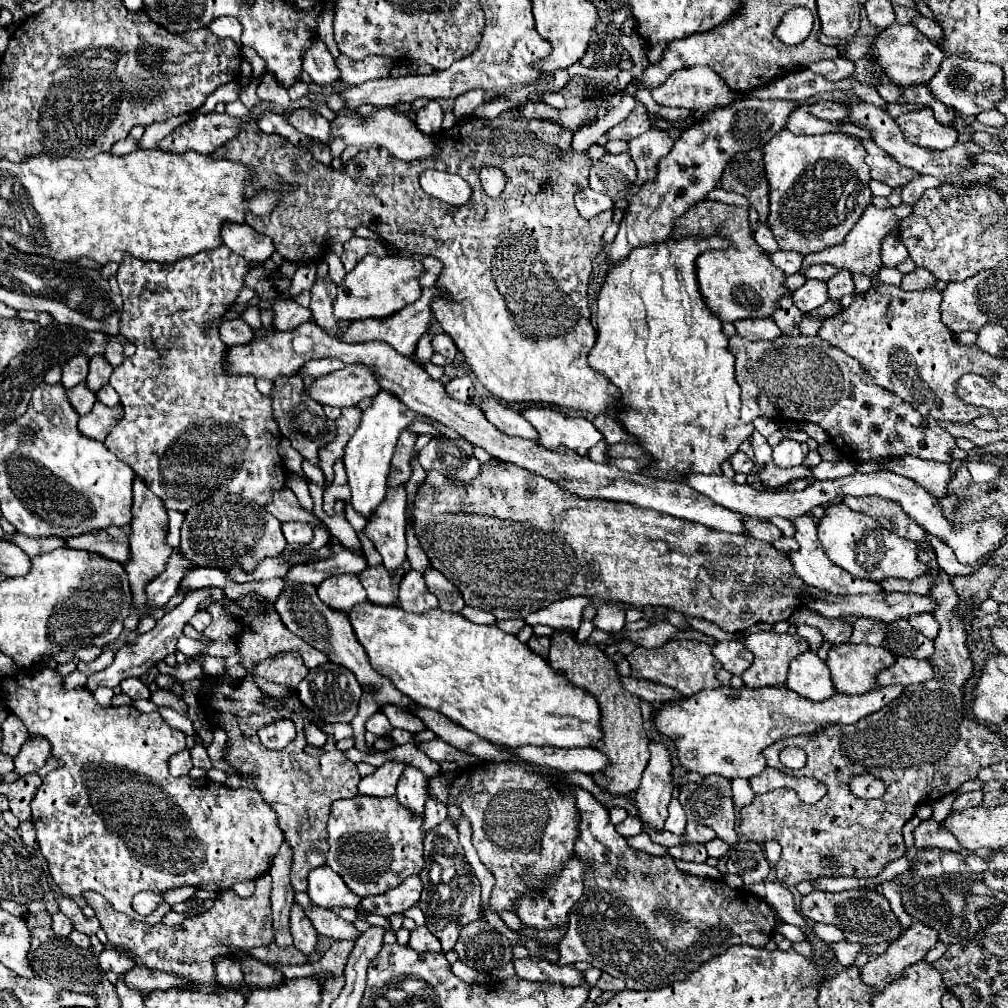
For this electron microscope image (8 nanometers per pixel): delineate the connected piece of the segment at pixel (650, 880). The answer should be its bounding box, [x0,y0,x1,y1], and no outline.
[558,786,780,990]

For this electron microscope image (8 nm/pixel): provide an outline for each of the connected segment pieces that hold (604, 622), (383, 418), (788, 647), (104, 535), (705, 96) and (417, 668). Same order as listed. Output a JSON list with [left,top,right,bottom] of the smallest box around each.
[[594,602,625,632],[342,392,464,520],[742,632,808,688],[66,528,130,564],[650,68,738,112],[348,602,604,748]]

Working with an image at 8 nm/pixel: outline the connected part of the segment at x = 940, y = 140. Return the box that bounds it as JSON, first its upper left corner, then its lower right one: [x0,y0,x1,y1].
[896,108,958,150]

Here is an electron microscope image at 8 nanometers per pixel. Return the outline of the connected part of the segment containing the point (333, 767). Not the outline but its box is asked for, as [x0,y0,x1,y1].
[202,652,360,892]

